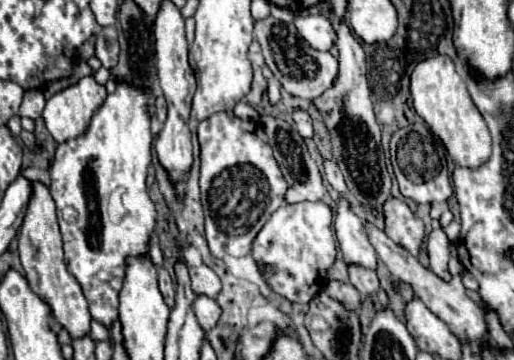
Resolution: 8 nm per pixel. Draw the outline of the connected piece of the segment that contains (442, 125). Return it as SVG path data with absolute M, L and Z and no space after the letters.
M429 58L419 62L411 74L411 96L417 114L429 124L431 132L441 138L457 166L479 168L491 158L491 134L481 112L473 106L467 86L451 58Z

